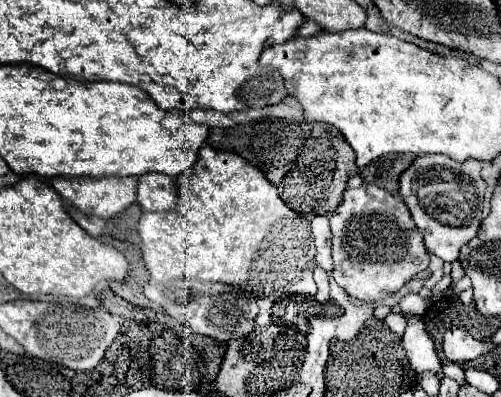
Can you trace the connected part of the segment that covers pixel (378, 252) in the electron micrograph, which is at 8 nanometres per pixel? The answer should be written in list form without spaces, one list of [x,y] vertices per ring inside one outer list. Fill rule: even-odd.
[[[362,184],[360,188],[346,190],[344,200],[336,212],[330,216],[332,228],[332,258],[334,258],[334,280],[354,298],[364,302],[380,302],[400,290],[408,280],[412,280],[418,272],[428,266],[428,252],[424,248],[420,232],[412,224],[410,212],[400,196],[384,192],[384,188],[376,188],[374,184]]]

